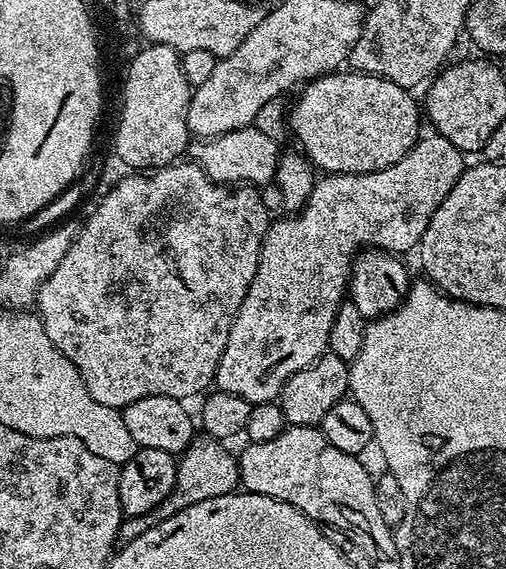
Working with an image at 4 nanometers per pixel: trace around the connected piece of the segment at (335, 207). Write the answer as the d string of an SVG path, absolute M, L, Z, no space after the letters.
M438 134L424 135L393 166L376 172L336 172L316 179L313 190L303 207L284 220L272 219L261 246L257 274L249 282L245 302L233 318L229 342L221 354L213 384L218 391L237 394L251 404L270 404L297 370L305 370L318 356L328 351L329 330L340 304L344 303L351 282L351 261L369 248L404 254L418 245L429 218L445 202L445 194L453 190L465 167L464 153Z

